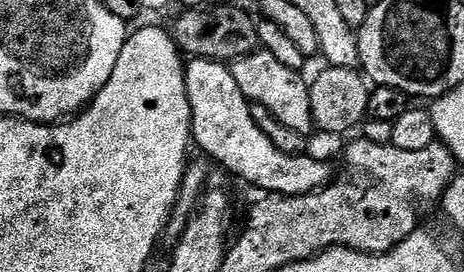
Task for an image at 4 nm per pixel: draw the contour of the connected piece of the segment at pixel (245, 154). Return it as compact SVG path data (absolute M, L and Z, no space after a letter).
M191 58L186 63L186 92L190 102L190 129L193 142L210 159L215 159L226 171L239 175L246 183L259 187L259 192L271 195L306 195L309 191L320 191L331 182L330 167L322 159L313 159L310 153L289 155L280 153L268 137L264 137L260 125L250 112L250 100L240 93L240 85L236 85L236 77L232 77L229 66L211 59Z

